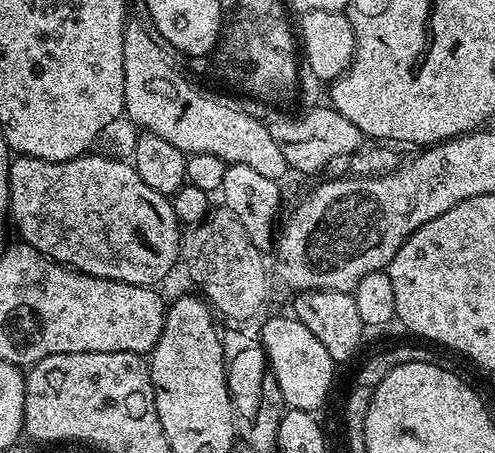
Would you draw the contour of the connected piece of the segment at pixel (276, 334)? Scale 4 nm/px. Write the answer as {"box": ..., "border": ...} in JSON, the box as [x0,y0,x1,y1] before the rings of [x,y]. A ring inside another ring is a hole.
{"box":[258,315,337,413],"border":[[[295,315],[272,316],[258,331],[258,339],[268,356],[268,367],[282,390],[282,398],[289,409],[319,413],[319,408],[332,392],[332,379],[337,365],[330,358],[326,346],[306,330],[306,326]]]}

